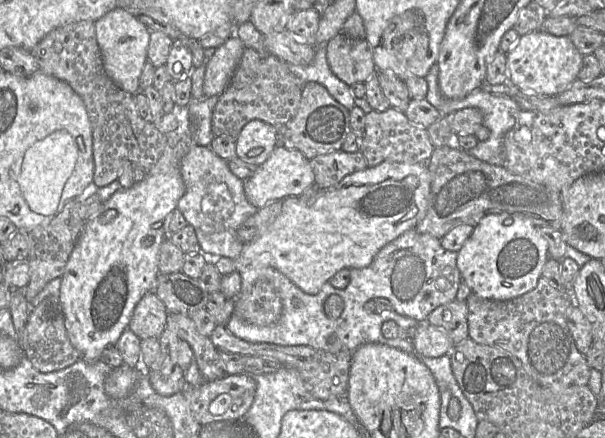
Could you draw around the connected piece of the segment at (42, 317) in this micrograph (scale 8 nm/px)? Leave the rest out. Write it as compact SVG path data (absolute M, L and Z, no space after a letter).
M47 297L38 306L31 308L18 343L34 368L42 373L62 370L82 358L69 340L59 297Z

